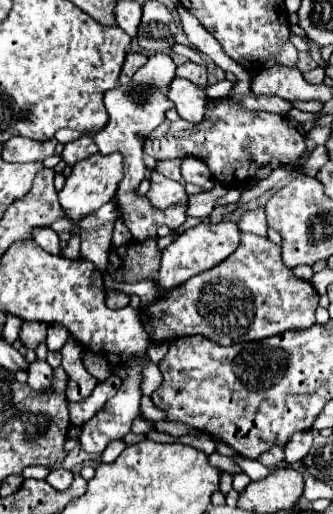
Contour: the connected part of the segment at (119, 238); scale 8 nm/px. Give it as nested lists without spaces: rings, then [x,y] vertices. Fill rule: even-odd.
[[[117,215],[117,223],[115,223],[115,231],[113,231],[113,245],[121,247],[121,245],[127,245],[129,241],[131,241],[131,235],[127,233],[127,227],[123,225],[121,217]]]

